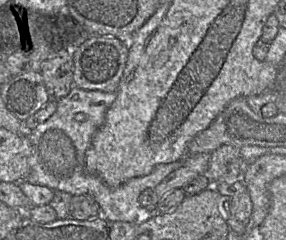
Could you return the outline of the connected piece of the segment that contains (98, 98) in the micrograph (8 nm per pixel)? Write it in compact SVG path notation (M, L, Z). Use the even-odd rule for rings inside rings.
M72 86L70 92L57 100L55 112L31 131L27 137L31 145L29 171L25 180L71 195L90 195L100 207L100 215L109 223L124 221L136 224L144 214L139 196L145 189L154 189L168 174L183 165L183 159L157 165L148 175L132 178L116 188L107 186L100 178L85 170L85 153L91 139L105 120L116 92L84 90Z

